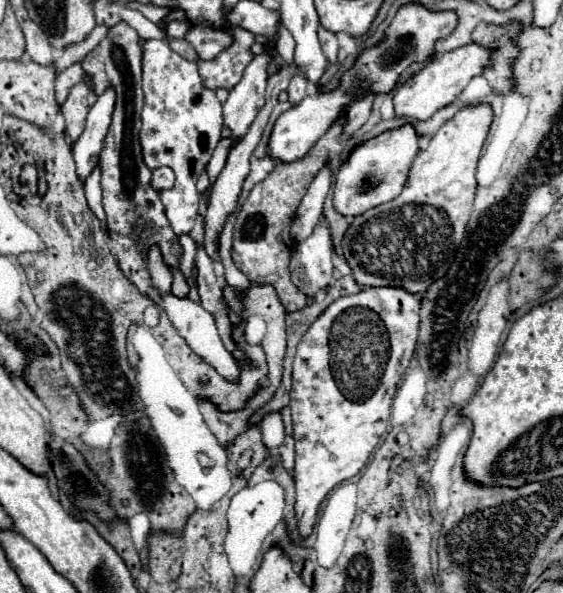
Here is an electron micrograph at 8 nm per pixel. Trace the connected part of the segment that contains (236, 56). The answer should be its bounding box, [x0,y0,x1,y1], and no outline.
[199,27,255,91]

